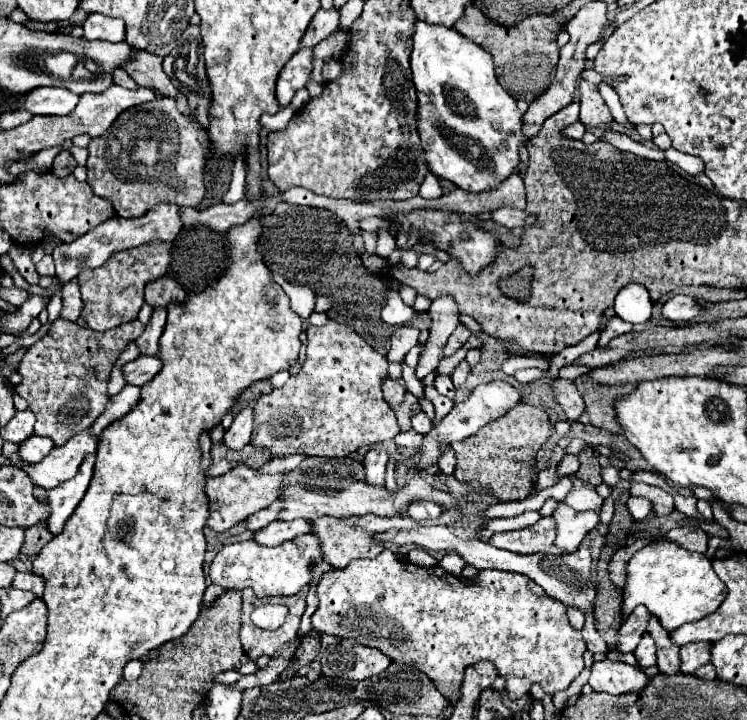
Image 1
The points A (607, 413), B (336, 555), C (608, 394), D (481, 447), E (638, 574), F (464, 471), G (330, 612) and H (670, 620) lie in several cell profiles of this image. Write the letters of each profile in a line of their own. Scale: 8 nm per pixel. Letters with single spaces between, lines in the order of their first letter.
A C
B
D F
E H
G

